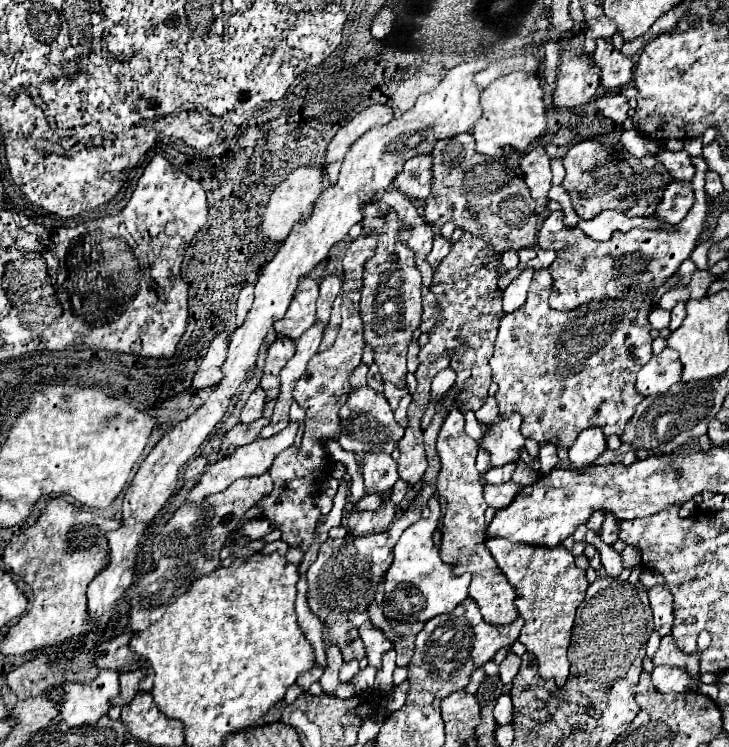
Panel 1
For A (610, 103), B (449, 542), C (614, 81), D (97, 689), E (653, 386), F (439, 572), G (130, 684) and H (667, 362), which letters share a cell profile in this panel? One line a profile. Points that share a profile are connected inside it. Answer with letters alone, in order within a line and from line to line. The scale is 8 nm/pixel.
A
B
C
D
E H
F
G

